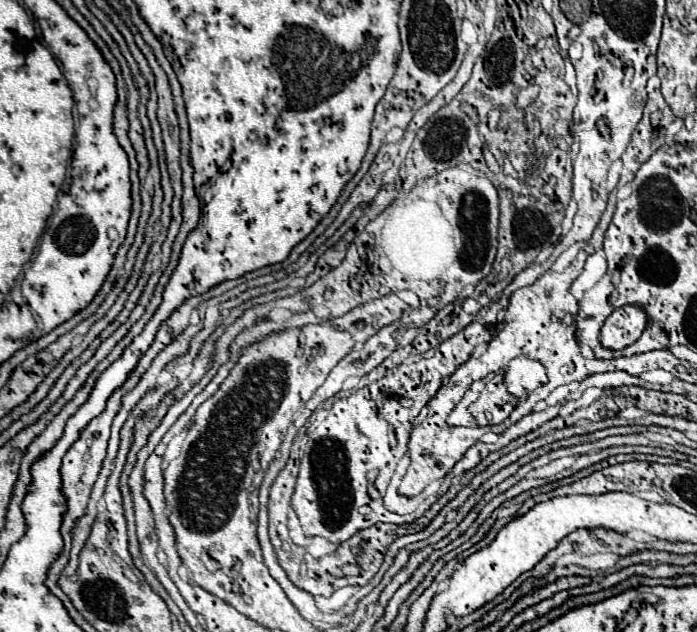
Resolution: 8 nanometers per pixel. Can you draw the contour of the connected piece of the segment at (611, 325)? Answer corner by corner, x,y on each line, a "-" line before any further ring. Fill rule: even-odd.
640,305
614,309
600,331
600,343
608,349
624,349
644,333
644,325
648,325
648,315

